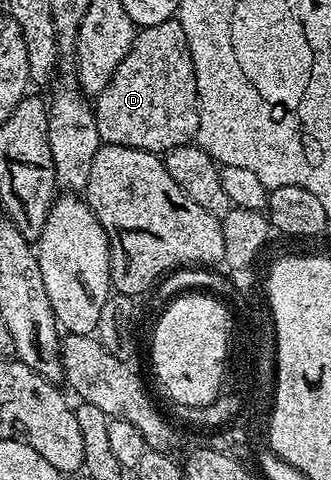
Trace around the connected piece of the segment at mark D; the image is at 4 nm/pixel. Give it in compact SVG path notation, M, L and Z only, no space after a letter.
M174 18L167 22L159 22L159 26L141 28L134 35L131 50L123 58L123 62L119 62L107 86L96 96L95 111L99 138L106 144L167 154L179 146L190 143L196 137L199 130L197 79L191 58L191 46L187 46L187 34L183 34L180 19Z

